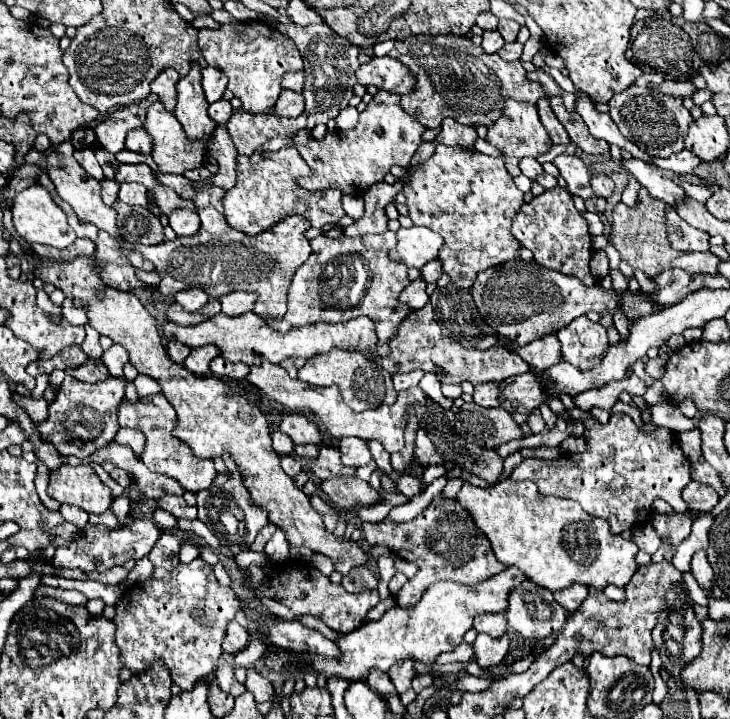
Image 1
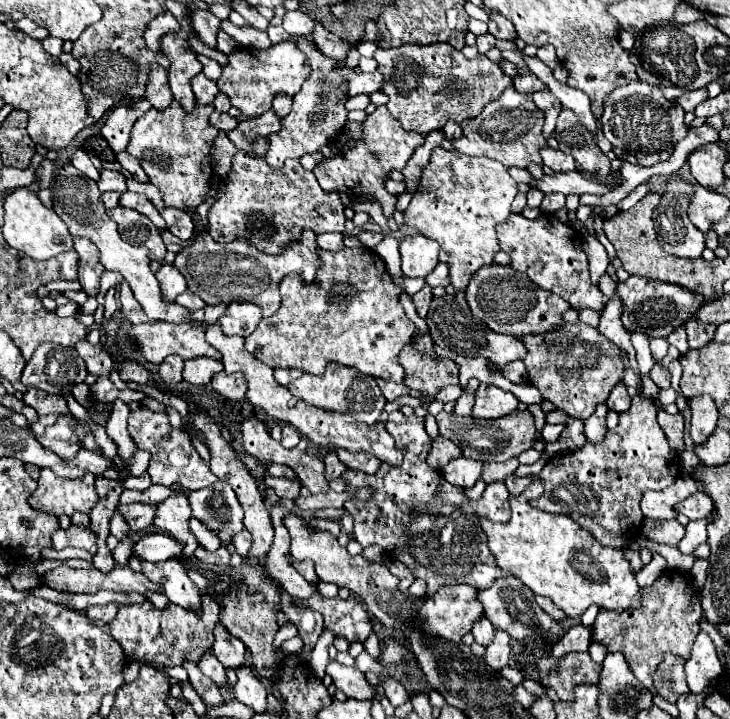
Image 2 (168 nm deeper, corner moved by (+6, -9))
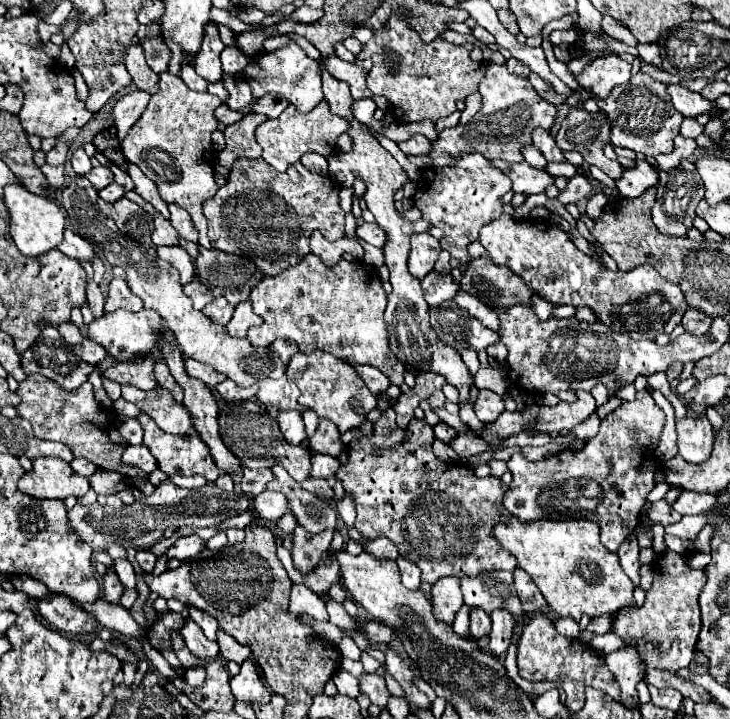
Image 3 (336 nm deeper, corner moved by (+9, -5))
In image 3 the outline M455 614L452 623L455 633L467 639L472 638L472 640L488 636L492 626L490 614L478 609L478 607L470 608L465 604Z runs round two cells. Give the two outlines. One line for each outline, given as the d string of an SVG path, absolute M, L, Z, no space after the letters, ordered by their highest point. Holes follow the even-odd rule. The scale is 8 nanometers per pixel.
M463 604L462 607L460 607L460 610L455 613L456 615L452 623L453 631L455 631L455 633L457 633L458 635L461 635L461 637L465 637L467 639L470 638L470 611L471 608L468 607L468 605Z
M473 607L469 612L469 620L470 638L472 640L479 640L488 636L492 626L490 614L485 613L482 609L478 609L478 607Z

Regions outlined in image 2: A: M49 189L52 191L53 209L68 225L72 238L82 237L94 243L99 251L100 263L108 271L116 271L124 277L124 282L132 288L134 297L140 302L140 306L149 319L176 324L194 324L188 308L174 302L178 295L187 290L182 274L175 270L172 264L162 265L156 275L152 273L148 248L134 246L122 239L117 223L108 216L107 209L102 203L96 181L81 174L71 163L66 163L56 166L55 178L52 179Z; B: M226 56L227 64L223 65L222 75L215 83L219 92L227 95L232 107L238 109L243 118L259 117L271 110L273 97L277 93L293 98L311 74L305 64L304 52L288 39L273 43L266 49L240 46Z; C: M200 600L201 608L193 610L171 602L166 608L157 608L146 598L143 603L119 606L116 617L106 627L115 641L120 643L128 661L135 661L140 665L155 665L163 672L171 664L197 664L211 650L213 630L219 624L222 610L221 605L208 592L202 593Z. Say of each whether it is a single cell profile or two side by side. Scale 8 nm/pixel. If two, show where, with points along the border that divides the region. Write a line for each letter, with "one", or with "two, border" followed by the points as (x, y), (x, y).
A: two, border (156, 275), (161, 289), (161, 296), (164, 299), (173, 301)
B: one
C: one

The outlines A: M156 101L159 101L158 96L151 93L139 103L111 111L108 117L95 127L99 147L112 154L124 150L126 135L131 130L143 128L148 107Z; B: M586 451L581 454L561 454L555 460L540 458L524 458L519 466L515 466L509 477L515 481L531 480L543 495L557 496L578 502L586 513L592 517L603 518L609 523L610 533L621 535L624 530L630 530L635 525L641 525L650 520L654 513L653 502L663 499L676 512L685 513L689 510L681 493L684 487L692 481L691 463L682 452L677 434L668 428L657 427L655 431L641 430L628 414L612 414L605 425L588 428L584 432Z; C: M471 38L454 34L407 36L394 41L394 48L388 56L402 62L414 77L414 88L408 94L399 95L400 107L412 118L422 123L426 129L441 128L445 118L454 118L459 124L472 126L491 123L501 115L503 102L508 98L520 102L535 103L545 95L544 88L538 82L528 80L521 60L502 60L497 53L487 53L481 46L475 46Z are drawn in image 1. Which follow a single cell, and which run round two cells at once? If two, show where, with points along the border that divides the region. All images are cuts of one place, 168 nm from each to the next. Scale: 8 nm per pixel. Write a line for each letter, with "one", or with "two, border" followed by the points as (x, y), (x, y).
A: one
B: one
C: one

